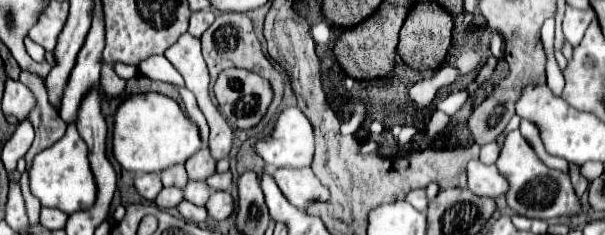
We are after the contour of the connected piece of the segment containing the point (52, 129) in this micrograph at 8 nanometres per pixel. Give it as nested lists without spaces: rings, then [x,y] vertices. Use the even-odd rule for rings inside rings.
[[[22,71],[19,80],[33,91],[35,101],[37,101],[28,116],[28,120],[35,127],[35,141],[27,155],[27,159],[31,159],[39,151],[43,151],[43,149],[51,147],[55,141],[59,141],[59,137],[67,129],[67,124],[59,119],[59,115],[49,105],[45,83],[43,83],[43,79],[39,79],[39,75],[31,75],[29,71]]]

